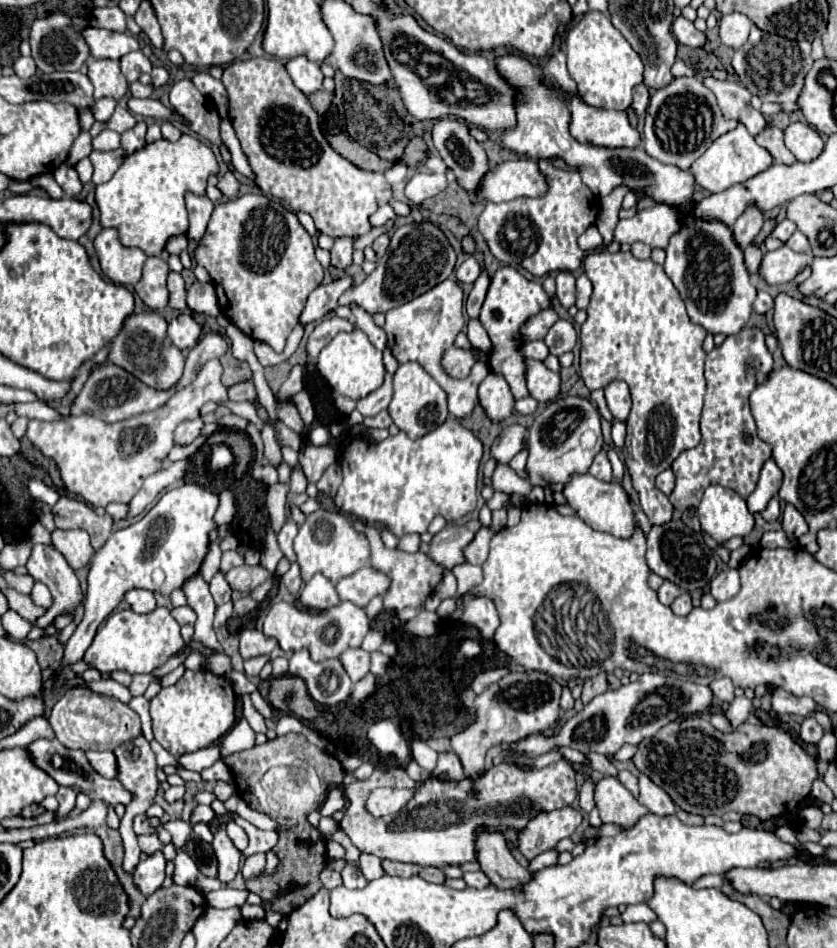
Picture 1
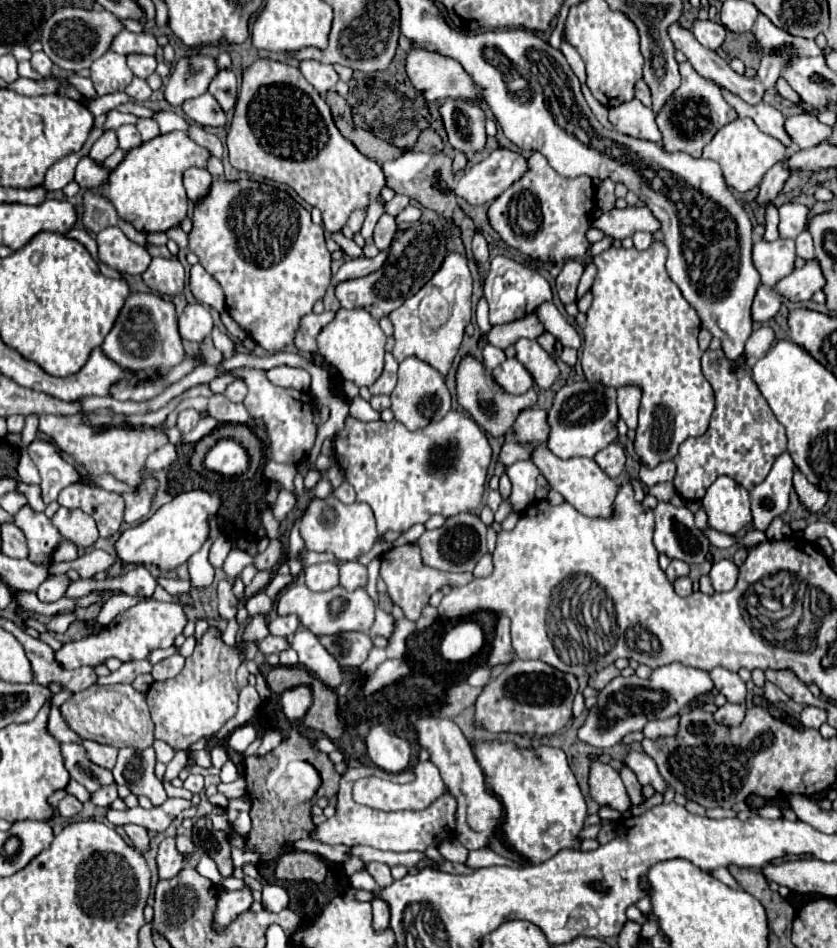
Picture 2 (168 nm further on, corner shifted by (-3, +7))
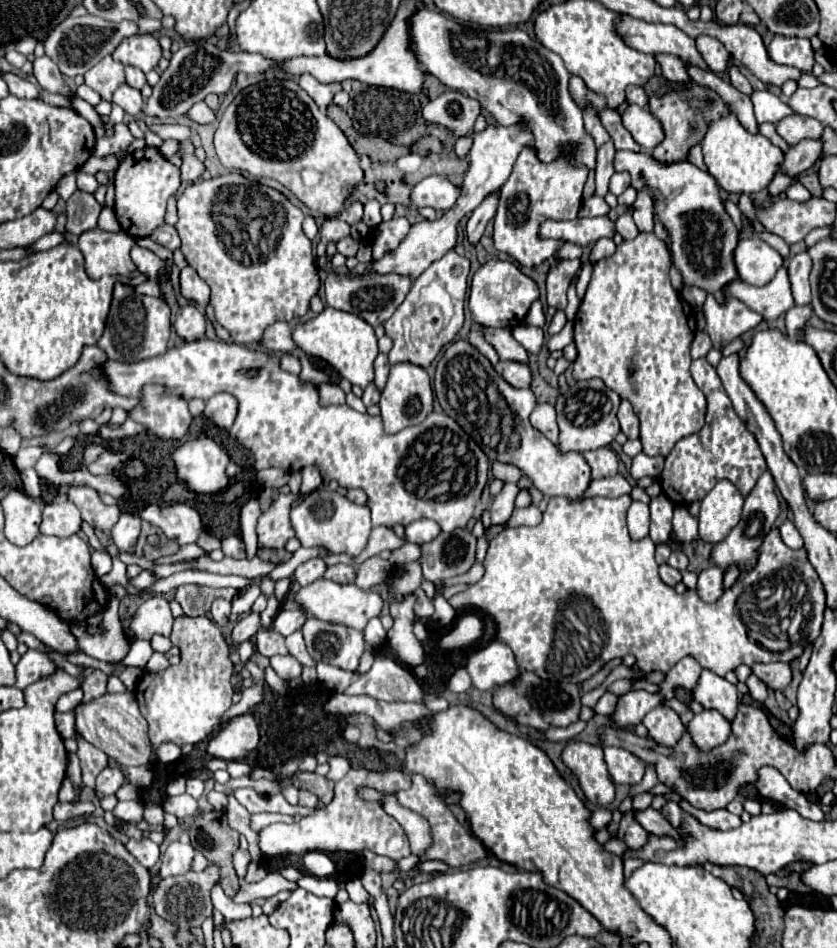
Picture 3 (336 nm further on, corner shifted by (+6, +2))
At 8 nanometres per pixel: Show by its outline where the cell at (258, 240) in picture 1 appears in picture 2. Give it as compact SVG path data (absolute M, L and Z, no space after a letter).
M239 179L233 183L213 181L209 197L195 205L189 251L199 257L205 271L223 287L229 315L253 341L257 341L257 345L273 353L291 345L299 317L311 313L315 301L325 297L331 279L331 253L325 247L323 227L315 225L309 211L291 195L251 179Z

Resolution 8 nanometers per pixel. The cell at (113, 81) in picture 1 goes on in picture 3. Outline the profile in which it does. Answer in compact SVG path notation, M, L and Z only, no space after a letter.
M106 56L92 66L84 78L92 90L96 90L104 100L112 102L114 90L124 84L124 64L116 62L112 56Z

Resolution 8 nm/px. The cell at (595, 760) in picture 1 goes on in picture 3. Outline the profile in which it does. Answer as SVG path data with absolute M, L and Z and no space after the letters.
M648 808L644 812L636 812L636 820L654 836L670 836L676 842L680 840L678 830L674 830L674 826L670 826L670 822L666 822L666 818L654 808Z

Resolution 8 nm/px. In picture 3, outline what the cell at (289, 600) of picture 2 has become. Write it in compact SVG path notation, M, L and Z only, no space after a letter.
M320 578L304 588L300 588L296 592L296 602L312 616L326 620L326 622L336 622L336 624L344 624L356 630L364 630L366 622L374 616L380 616L380 610L384 606L384 600L378 592L372 590L362 590L354 584L338 584L338 582L330 582L326 578Z

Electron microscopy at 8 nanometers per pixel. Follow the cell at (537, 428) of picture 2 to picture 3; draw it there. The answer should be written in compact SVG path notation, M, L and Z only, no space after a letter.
M538 404L530 416L530 422L548 440L552 440L554 444L558 442L558 422L556 422L556 410L552 404Z

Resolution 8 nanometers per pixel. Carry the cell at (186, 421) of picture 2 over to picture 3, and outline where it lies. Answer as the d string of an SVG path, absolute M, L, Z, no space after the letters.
M144 386L140 404L128 410L128 416L164 440L184 438L192 422L188 400L172 394L168 386Z

